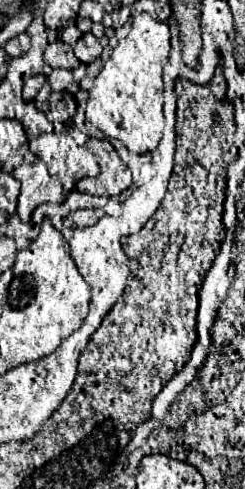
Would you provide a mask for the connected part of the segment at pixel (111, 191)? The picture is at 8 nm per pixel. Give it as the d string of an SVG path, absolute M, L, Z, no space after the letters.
M91 137L87 143L87 149L101 149L97 153L97 157L99 157L97 161L99 161L101 171L93 179L81 179L77 183L79 191L111 197L111 195L119 195L123 189L127 189L131 185L131 173L111 145Z

